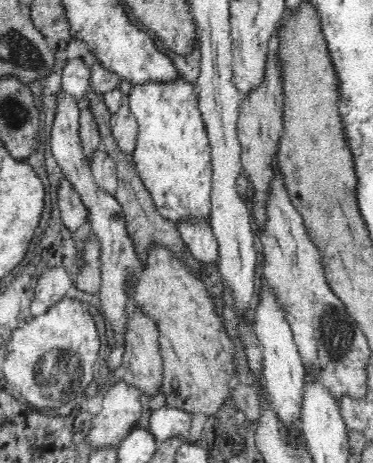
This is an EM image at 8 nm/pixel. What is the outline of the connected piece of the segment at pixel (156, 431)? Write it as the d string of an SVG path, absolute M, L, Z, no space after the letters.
M167 404L153 410L149 415L148 432L158 443L170 442L171 438L184 438L189 443L192 414L187 411L169 407Z

